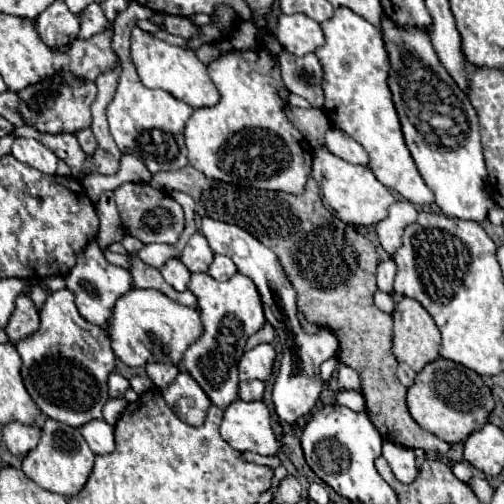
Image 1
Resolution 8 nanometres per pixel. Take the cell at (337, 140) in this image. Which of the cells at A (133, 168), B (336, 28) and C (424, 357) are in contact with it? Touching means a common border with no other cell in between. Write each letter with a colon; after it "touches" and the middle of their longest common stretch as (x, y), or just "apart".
A: apart
B: touches (355, 140)
C: apart

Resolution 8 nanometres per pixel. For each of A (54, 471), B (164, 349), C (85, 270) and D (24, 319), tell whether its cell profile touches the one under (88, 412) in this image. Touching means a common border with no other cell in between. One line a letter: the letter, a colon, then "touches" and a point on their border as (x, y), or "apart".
A: touches (61, 422)
B: touches (110, 345)
C: touches (79, 312)
D: touches (32, 332)

